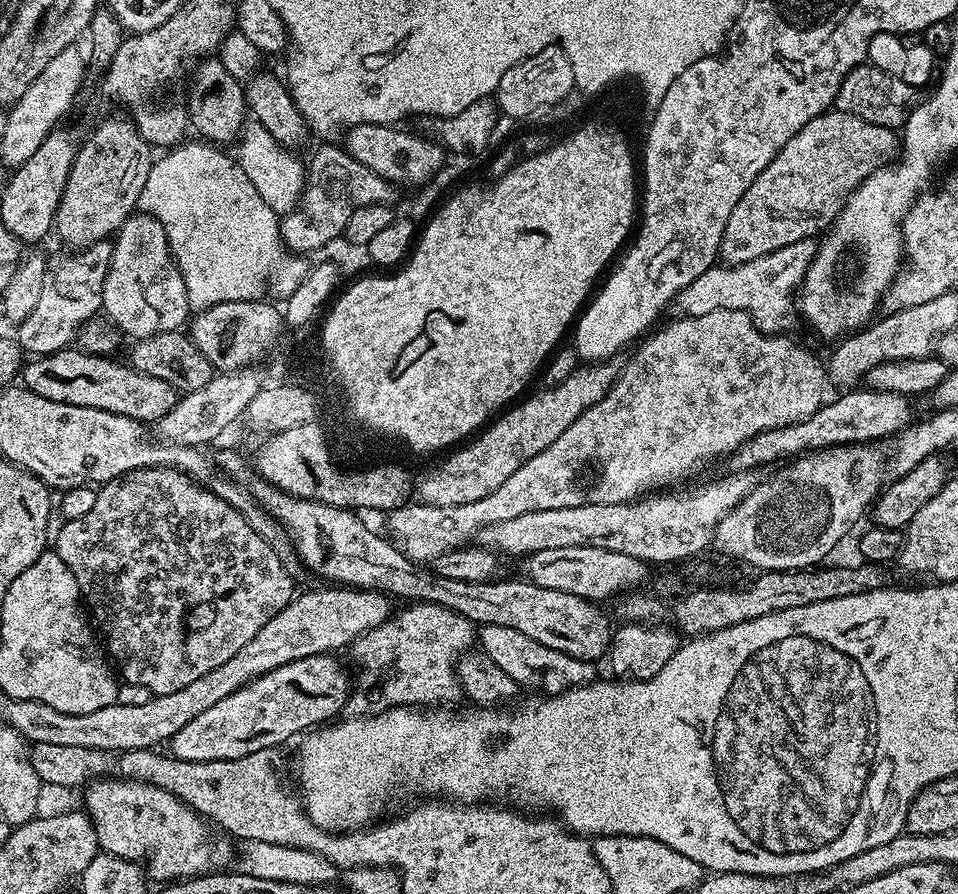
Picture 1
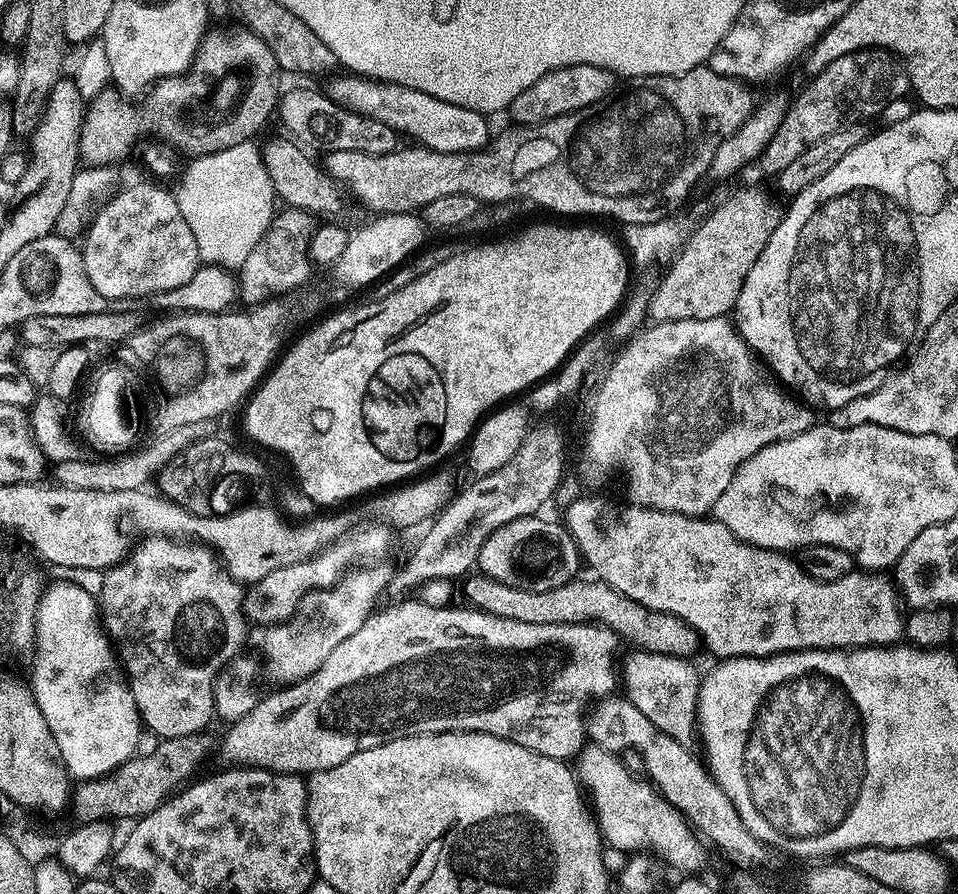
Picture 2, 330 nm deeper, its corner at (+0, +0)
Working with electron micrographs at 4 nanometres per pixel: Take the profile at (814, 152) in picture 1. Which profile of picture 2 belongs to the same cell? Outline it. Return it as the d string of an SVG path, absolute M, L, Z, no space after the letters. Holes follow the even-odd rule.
M744 188L730 197L725 204L709 211L684 244L679 255L667 265L668 273L661 278L660 285L651 290L646 307L646 312L653 316L651 319L664 323L727 317L735 309L742 282L750 266L754 266L754 262L758 262L758 254L766 250L766 242L770 242L770 234L774 234L781 215L781 209L778 210L772 205L771 198L756 188Z

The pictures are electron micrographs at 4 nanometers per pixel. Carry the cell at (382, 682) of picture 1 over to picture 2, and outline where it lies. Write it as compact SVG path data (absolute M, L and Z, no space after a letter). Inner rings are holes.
M405 598L391 603L390 606L382 612L373 611L366 618L366 622L362 622L362 626L358 626L357 632L350 634L350 638L346 638L346 642L341 642L330 653L330 658L326 658L322 662L322 666L318 666L316 672L311 672L305 680L289 683L281 692L276 692L273 696L265 695L250 714L235 721L231 725L232 746L237 754L246 756L249 765L267 768L269 773L311 774L330 770L330 766L338 766L338 762L346 762L346 758L358 754L362 750L382 746L394 738L421 736L427 732L485 732L494 734L498 738L506 738L510 742L518 742L518 746L526 746L538 754L546 754L546 758L565 762L571 761L571 756L579 757L584 751L586 747L584 711L587 710L588 703L595 696L608 698L615 693L612 691L616 688L616 647L622 643L622 640L613 628L599 622L534 626L534 622L514 622L510 618L498 618L489 612L477 612L471 606L463 606L464 608L426 606L423 599L420 598Z

